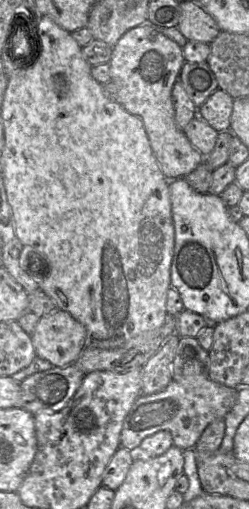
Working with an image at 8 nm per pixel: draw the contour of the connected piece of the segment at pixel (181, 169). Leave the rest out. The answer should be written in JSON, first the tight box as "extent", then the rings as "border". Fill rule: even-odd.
{"extent":[109,21,205,181],"border":[[[147,21],[128,30],[118,40],[109,61],[110,76],[117,86],[115,101],[143,122],[152,152],[162,173],[170,181],[187,176],[205,157],[191,144],[175,122],[172,89],[185,63],[183,49],[156,27],[161,26]]]}

